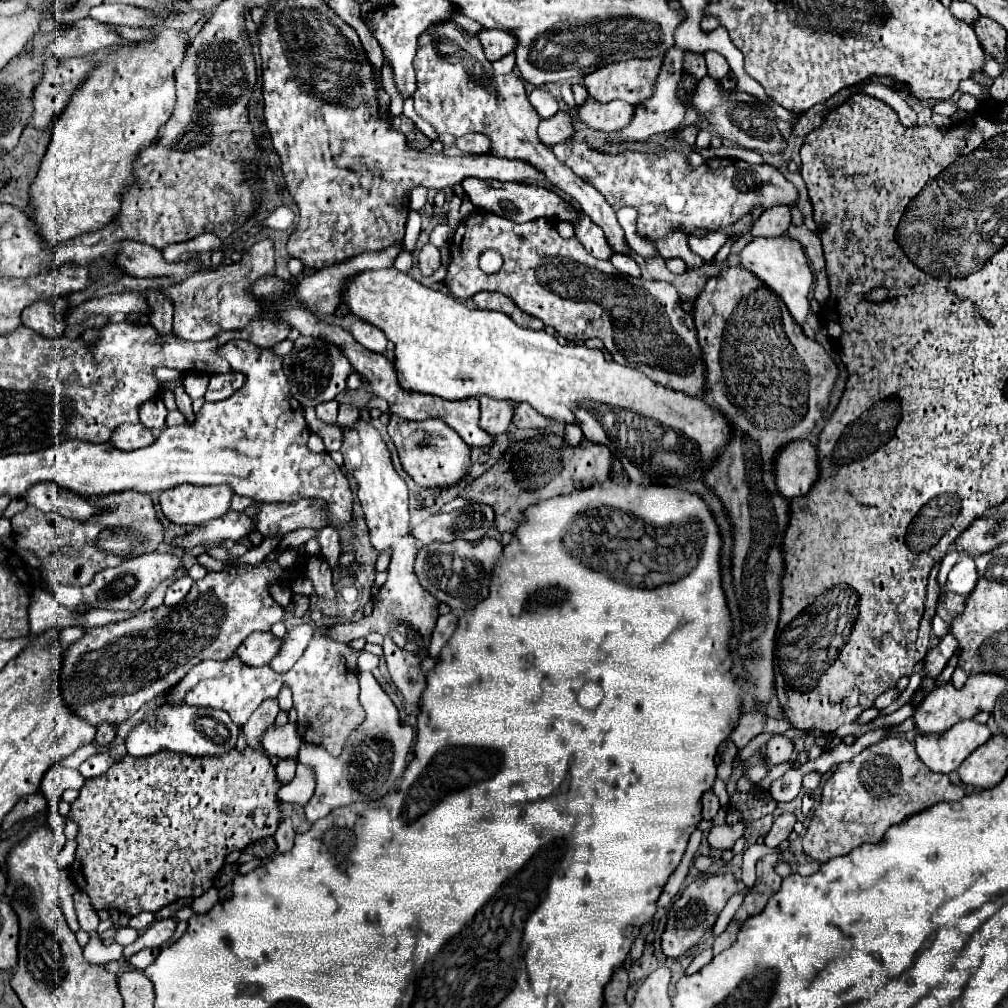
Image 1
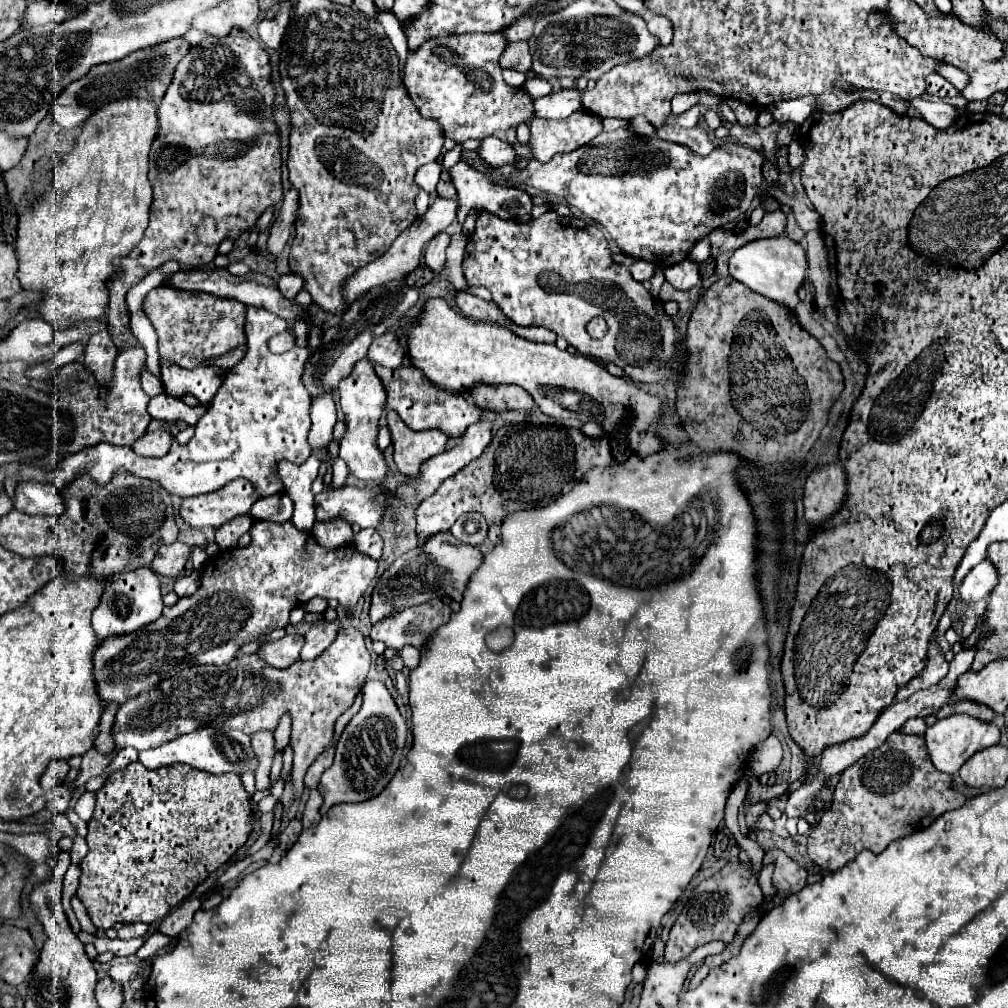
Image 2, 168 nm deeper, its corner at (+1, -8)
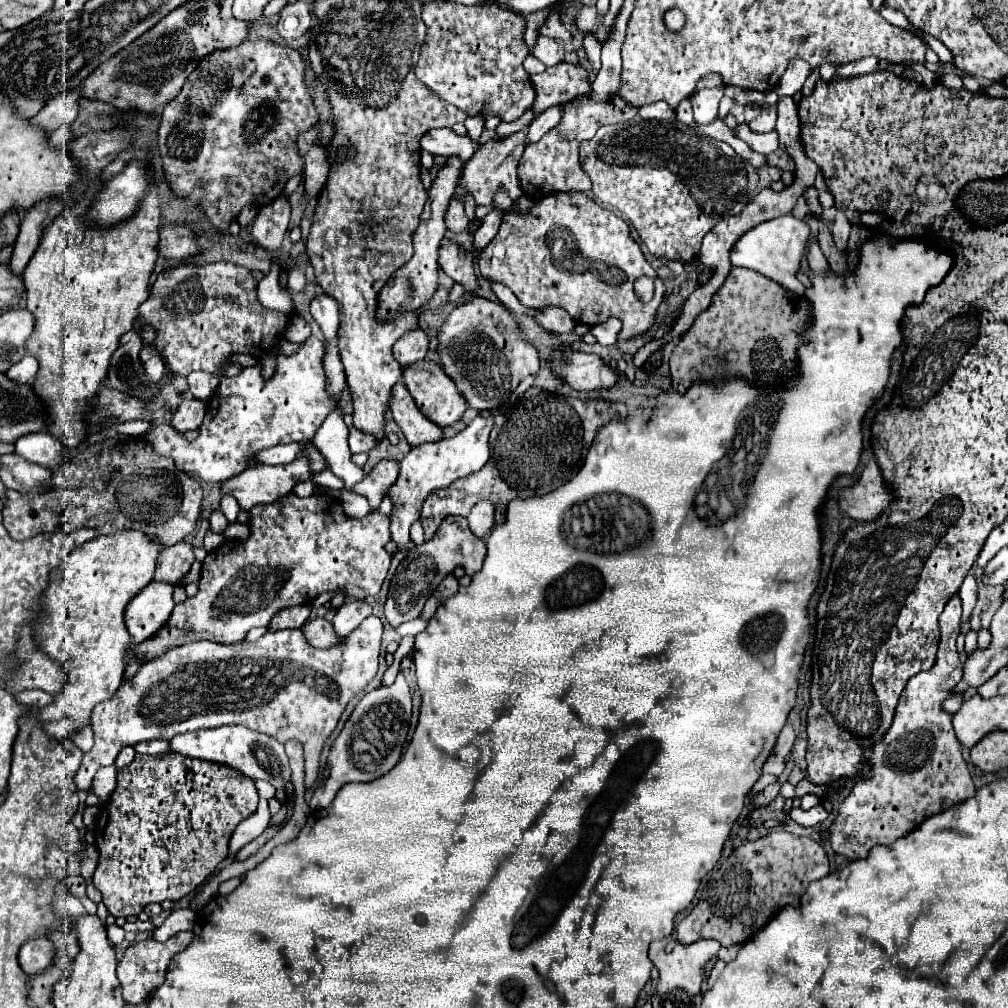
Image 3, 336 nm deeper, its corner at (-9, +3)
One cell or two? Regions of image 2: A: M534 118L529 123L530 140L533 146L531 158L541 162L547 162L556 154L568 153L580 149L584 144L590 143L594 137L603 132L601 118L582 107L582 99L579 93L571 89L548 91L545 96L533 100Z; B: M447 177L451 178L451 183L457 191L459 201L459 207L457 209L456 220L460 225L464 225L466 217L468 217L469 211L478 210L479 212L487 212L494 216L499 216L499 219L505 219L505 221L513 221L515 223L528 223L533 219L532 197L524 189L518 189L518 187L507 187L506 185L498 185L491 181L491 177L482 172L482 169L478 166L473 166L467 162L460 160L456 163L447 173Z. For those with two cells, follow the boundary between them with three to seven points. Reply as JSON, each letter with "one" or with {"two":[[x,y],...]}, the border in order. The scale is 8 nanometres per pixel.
{"A":{"two":[[582,107],[563,118],[534,117]]},"B":"one"}

